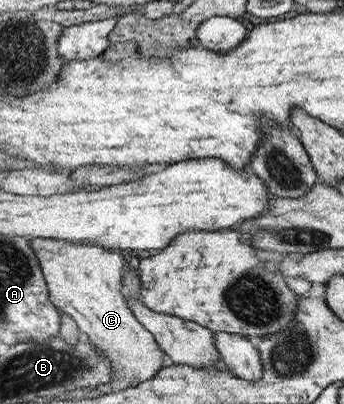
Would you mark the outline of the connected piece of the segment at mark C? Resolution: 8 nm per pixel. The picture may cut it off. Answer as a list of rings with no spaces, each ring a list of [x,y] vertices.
[[[35,238],[31,243],[45,265],[45,275],[50,287],[50,297],[57,308],[71,315],[77,321],[82,333],[91,337],[98,350],[109,356],[114,363],[116,379],[113,384],[118,387],[133,387],[152,380],[165,367],[165,351],[160,346],[156,334],[137,317],[124,293],[124,277],[129,263],[118,250],[110,250],[99,244],[75,243],[63,239]]]

